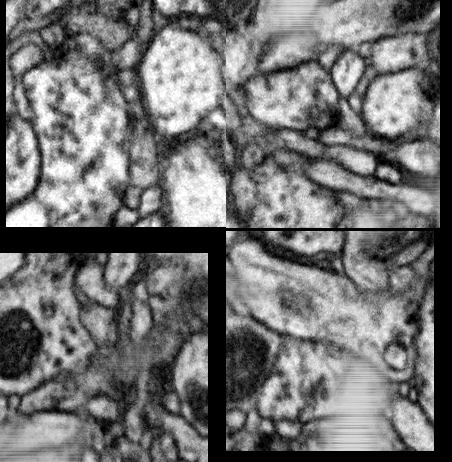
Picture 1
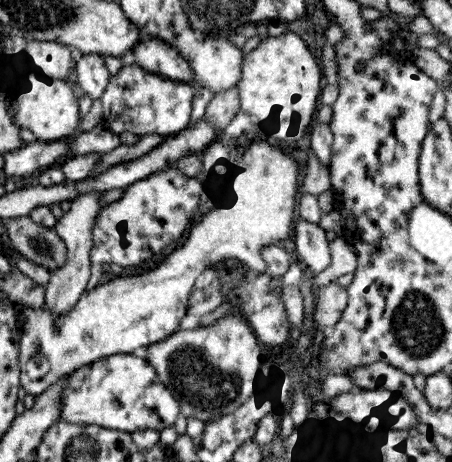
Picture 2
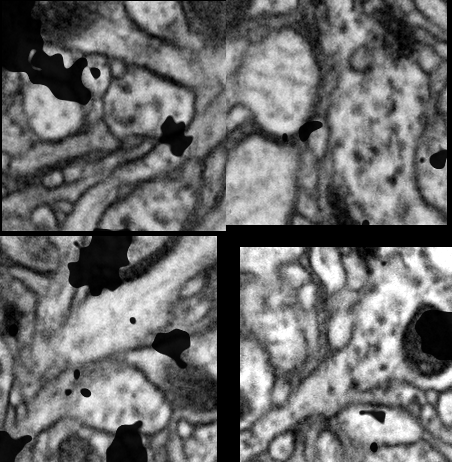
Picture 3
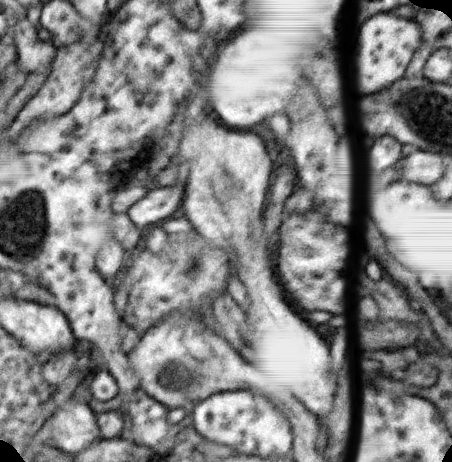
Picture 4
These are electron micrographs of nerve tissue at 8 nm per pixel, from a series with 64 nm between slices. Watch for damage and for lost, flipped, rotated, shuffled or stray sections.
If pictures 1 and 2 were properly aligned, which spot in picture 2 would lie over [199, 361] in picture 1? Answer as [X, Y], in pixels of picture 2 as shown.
[233, 340]

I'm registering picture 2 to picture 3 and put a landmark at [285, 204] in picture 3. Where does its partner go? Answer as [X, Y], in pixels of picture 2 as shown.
[291, 210]

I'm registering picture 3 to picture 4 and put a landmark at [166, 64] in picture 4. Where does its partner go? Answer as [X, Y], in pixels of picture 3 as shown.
[361, 112]

